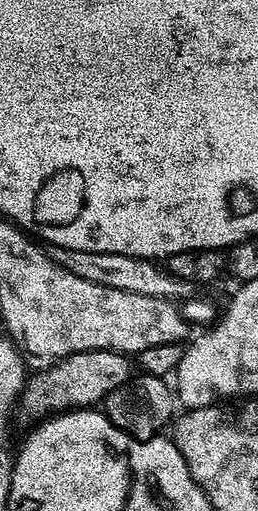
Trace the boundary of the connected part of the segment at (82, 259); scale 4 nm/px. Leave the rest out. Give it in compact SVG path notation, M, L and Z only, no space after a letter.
M50 246L50 259L67 268L74 276L83 277L92 283L104 284L108 288L117 288L121 291L130 291L138 295L151 295L153 298L167 300L185 300L193 295L193 285L171 274L167 269L158 268L151 259L123 256L119 253L85 252L80 249Z

